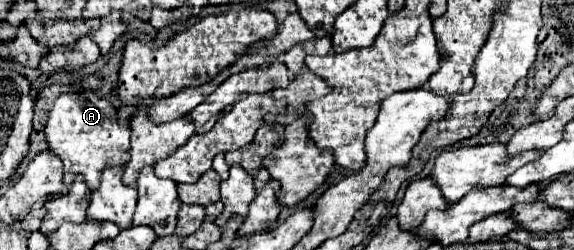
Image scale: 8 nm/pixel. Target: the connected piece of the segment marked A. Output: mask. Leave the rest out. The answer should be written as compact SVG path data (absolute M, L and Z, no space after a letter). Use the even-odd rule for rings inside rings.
M94 92L62 94L48 114L46 140L50 150L64 162L64 182L72 184L74 176L80 174L84 176L84 182L90 190L96 190L100 186L100 176L106 166L124 166L130 160L130 130L126 126L120 126L116 108L104 96L98 96Z

